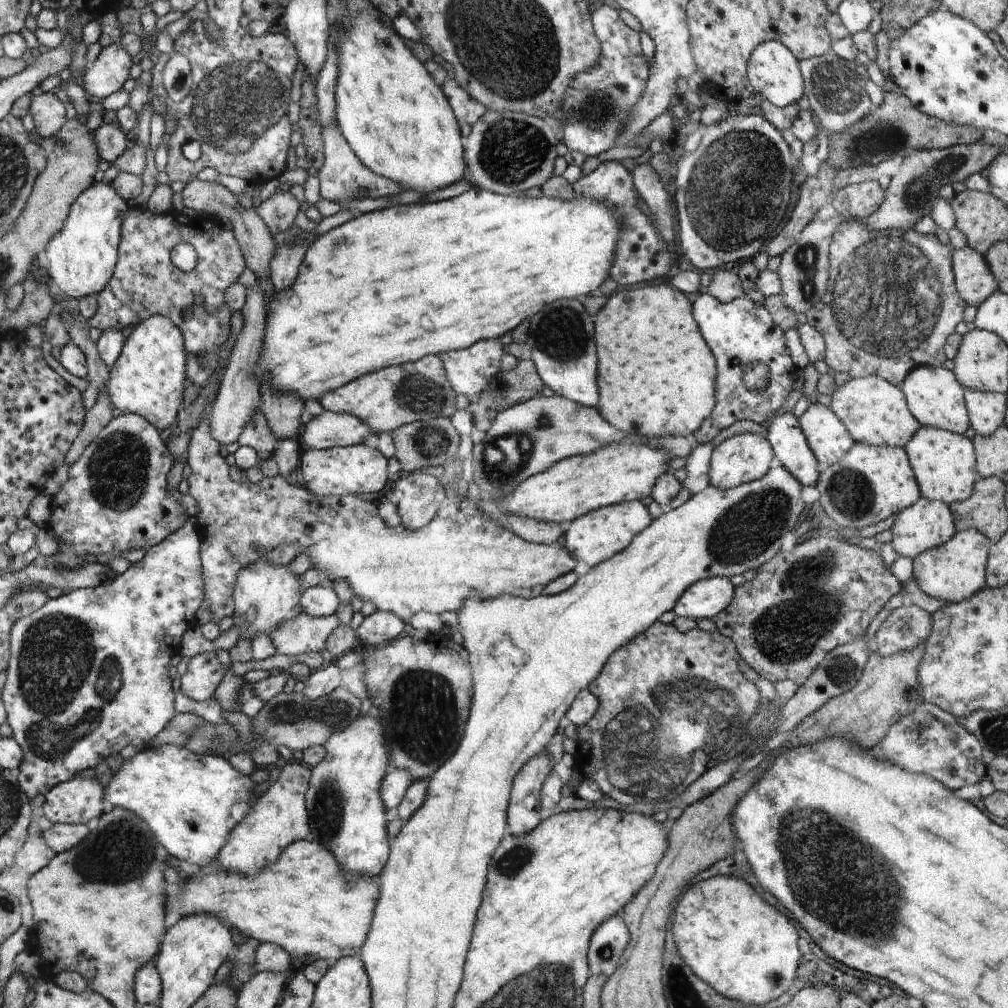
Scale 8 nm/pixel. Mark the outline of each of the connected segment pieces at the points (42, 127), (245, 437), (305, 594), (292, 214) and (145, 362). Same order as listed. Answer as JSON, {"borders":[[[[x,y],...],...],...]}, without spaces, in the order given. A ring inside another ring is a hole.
{"borders":[[[[39,89],[32,95],[28,112],[32,114],[36,131],[42,139],[55,136],[67,123],[64,106],[54,91]]],[[[262,410],[254,414],[254,418],[244,426],[239,441],[241,446],[250,446],[258,455],[258,459],[266,461],[271,459],[278,446],[278,438],[270,430],[270,424],[266,421],[266,416]]],[[[315,586],[302,590],[297,608],[312,618],[326,618],[334,615],[338,604],[338,596],[331,586]]],[[[274,192],[256,209],[256,214],[262,218],[272,235],[291,228],[300,212],[300,202],[290,192]]],[[[154,316],[135,326],[134,332],[124,342],[120,357],[110,367],[107,380],[107,394],[111,406],[123,413],[140,414],[146,422],[152,423],[158,430],[172,428],[172,422],[178,416],[178,406],[182,404],[184,378],[186,378],[187,352],[182,331],[178,330],[168,318]]]]}

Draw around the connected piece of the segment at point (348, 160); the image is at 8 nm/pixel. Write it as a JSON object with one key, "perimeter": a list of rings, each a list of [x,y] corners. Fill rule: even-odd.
{"perimeter":[[[332,120],[330,124],[326,124],[321,131],[321,138],[323,141],[323,154],[325,162],[322,169],[319,170],[318,180],[320,182],[320,196],[322,199],[331,202],[341,202],[347,200],[362,200],[364,198],[380,198],[390,197],[400,192],[409,191],[404,186],[376,176],[370,168],[366,168],[362,162],[357,158],[356,154],[350,149],[348,142],[342,136],[337,120]]]}

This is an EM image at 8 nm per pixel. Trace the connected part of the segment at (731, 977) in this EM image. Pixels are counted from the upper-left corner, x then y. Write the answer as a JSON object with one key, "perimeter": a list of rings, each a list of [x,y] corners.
{"perimeter":[[[716,875],[693,883],[676,905],[672,924],[676,948],[692,972],[718,994],[746,1004],[760,1006],[784,994],[792,986],[800,967],[800,957],[804,956],[798,949],[798,934],[792,920],[764,902],[750,883],[730,875]]]}

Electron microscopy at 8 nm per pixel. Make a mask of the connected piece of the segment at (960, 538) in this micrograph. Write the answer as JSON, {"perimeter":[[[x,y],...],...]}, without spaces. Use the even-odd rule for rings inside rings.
{"perimeter":[[[976,529],[957,531],[942,546],[925,550],[913,559],[913,579],[920,590],[932,598],[946,603],[966,600],[975,592],[987,587],[985,569],[992,545],[993,543]]]}

